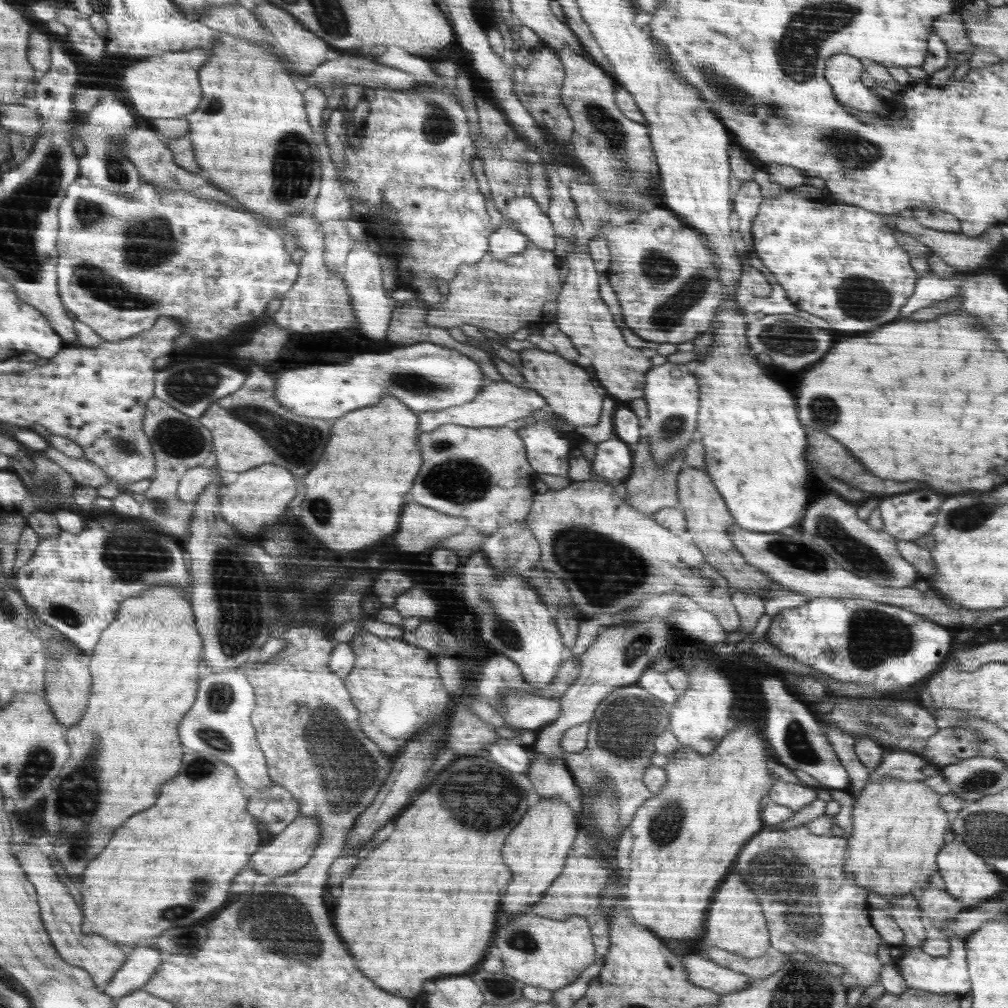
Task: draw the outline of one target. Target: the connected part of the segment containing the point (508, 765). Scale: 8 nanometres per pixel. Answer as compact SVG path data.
M500 738L494 744L488 744L485 755L506 770L514 774L524 774L524 776L528 774L528 768L530 768L528 764L534 758L533 752L514 738Z

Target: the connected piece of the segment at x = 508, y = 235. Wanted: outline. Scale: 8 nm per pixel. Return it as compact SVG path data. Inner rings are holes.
M503 222L496 232L491 234L487 254L494 256L494 260L506 260L514 253L526 250L528 244L532 244L532 242L522 232Z

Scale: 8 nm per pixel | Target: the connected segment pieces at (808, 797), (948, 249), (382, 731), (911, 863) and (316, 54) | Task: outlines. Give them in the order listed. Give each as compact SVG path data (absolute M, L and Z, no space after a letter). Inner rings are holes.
M776 780L770 790L770 796L774 802L790 808L792 811L800 811L806 805L816 800L814 787L806 784L789 783L783 780Z
M896 216L892 220L896 224L898 232L904 232L908 235L917 236L922 244L926 244L931 249L931 254L946 262L948 266L952 266L962 275L972 274L976 271L987 270L991 263L991 252L994 246L1002 244L1004 237L1000 231L1000 225L992 226L982 236L968 236L965 233L954 234L954 232L944 232L922 226L914 216Z
M364 629L356 632L348 644L356 650L356 666L344 678L344 686L348 686L352 702L360 710L360 726L384 754L396 755L424 730L422 726L436 726L448 712L450 696L438 674L436 656L412 644L406 646L403 640L381 638ZM390 646L392 662L388 660Z
M884 776L882 784L868 784L852 810L849 853L843 866L850 881L888 901L932 884L932 876L939 872L938 857L948 830L946 812L938 807L940 797L922 780L904 782Z
M260 3L254 8L253 13L262 22L266 32L273 36L285 58L292 62L292 70L302 72L302 74L298 74L299 78L304 78L304 75L312 73L318 65L329 59L327 53L330 46L318 36L314 36L312 32L304 30L303 25L288 11L278 8L272 3Z

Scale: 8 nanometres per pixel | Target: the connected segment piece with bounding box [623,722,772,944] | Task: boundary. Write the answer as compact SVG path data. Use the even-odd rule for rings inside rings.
M746 722L744 726L738 726L736 730L732 730L732 734L727 734L727 736L720 742L719 746L716 746L715 750L712 750L710 754L706 756L700 756L688 748L678 746L674 750L672 756L668 756L668 763L662 766L662 769L666 770L668 774L668 786L660 792L660 794L653 793L652 798L648 798L647 802L644 802L644 806L637 811L636 818L632 820L632 825L630 826L630 834L632 834L632 851L630 852L630 870L626 872L630 880L625 880L624 882L624 908L630 910L630 919L634 918L635 924L639 926L646 926L648 930L652 930L654 934L660 934L660 938L666 938L670 942L676 942L676 944L692 944L696 940L700 940L706 932L706 912L708 912L708 906L718 890L718 886L722 884L722 880L726 878L728 870L730 870L730 864L736 860L738 856L738 850L752 838L750 834L754 832L760 832L762 828L762 820L760 820L760 800L762 796L766 794L764 786L768 782L768 788L770 788L770 773L769 768L766 768L766 748L764 748L764 740L762 736L758 734L758 726L752 726L752 722Z

